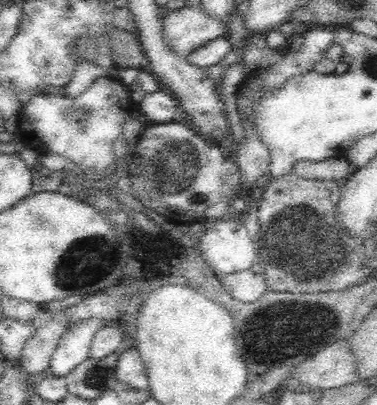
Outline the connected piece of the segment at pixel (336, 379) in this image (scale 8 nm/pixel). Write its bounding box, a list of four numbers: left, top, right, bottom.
[292,341,359,389]

